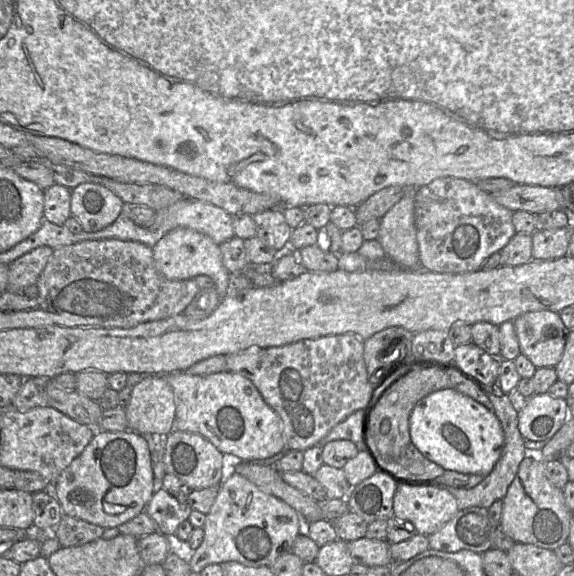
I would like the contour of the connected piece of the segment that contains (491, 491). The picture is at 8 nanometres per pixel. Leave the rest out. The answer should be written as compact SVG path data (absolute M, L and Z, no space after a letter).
M485 393L485 407L494 411L500 421L504 434L503 448L492 471L487 476L482 476L479 474L465 474L445 470L442 475L428 480L430 485L449 491L455 497L459 510L469 507L488 509L496 500L503 499L509 485L518 472L521 461L527 455L525 439L518 429L518 413L510 401L510 395L504 394L503 396L495 396L490 393Z

